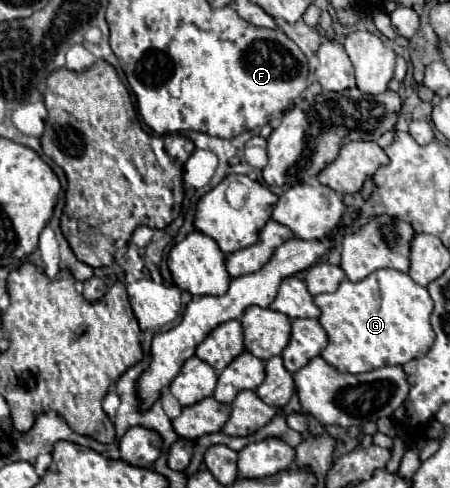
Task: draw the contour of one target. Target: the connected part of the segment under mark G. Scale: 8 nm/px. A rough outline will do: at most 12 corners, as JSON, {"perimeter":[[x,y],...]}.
{"perimeter":[[380,269],[314,297],[342,373],[430,351],[432,299]]}

